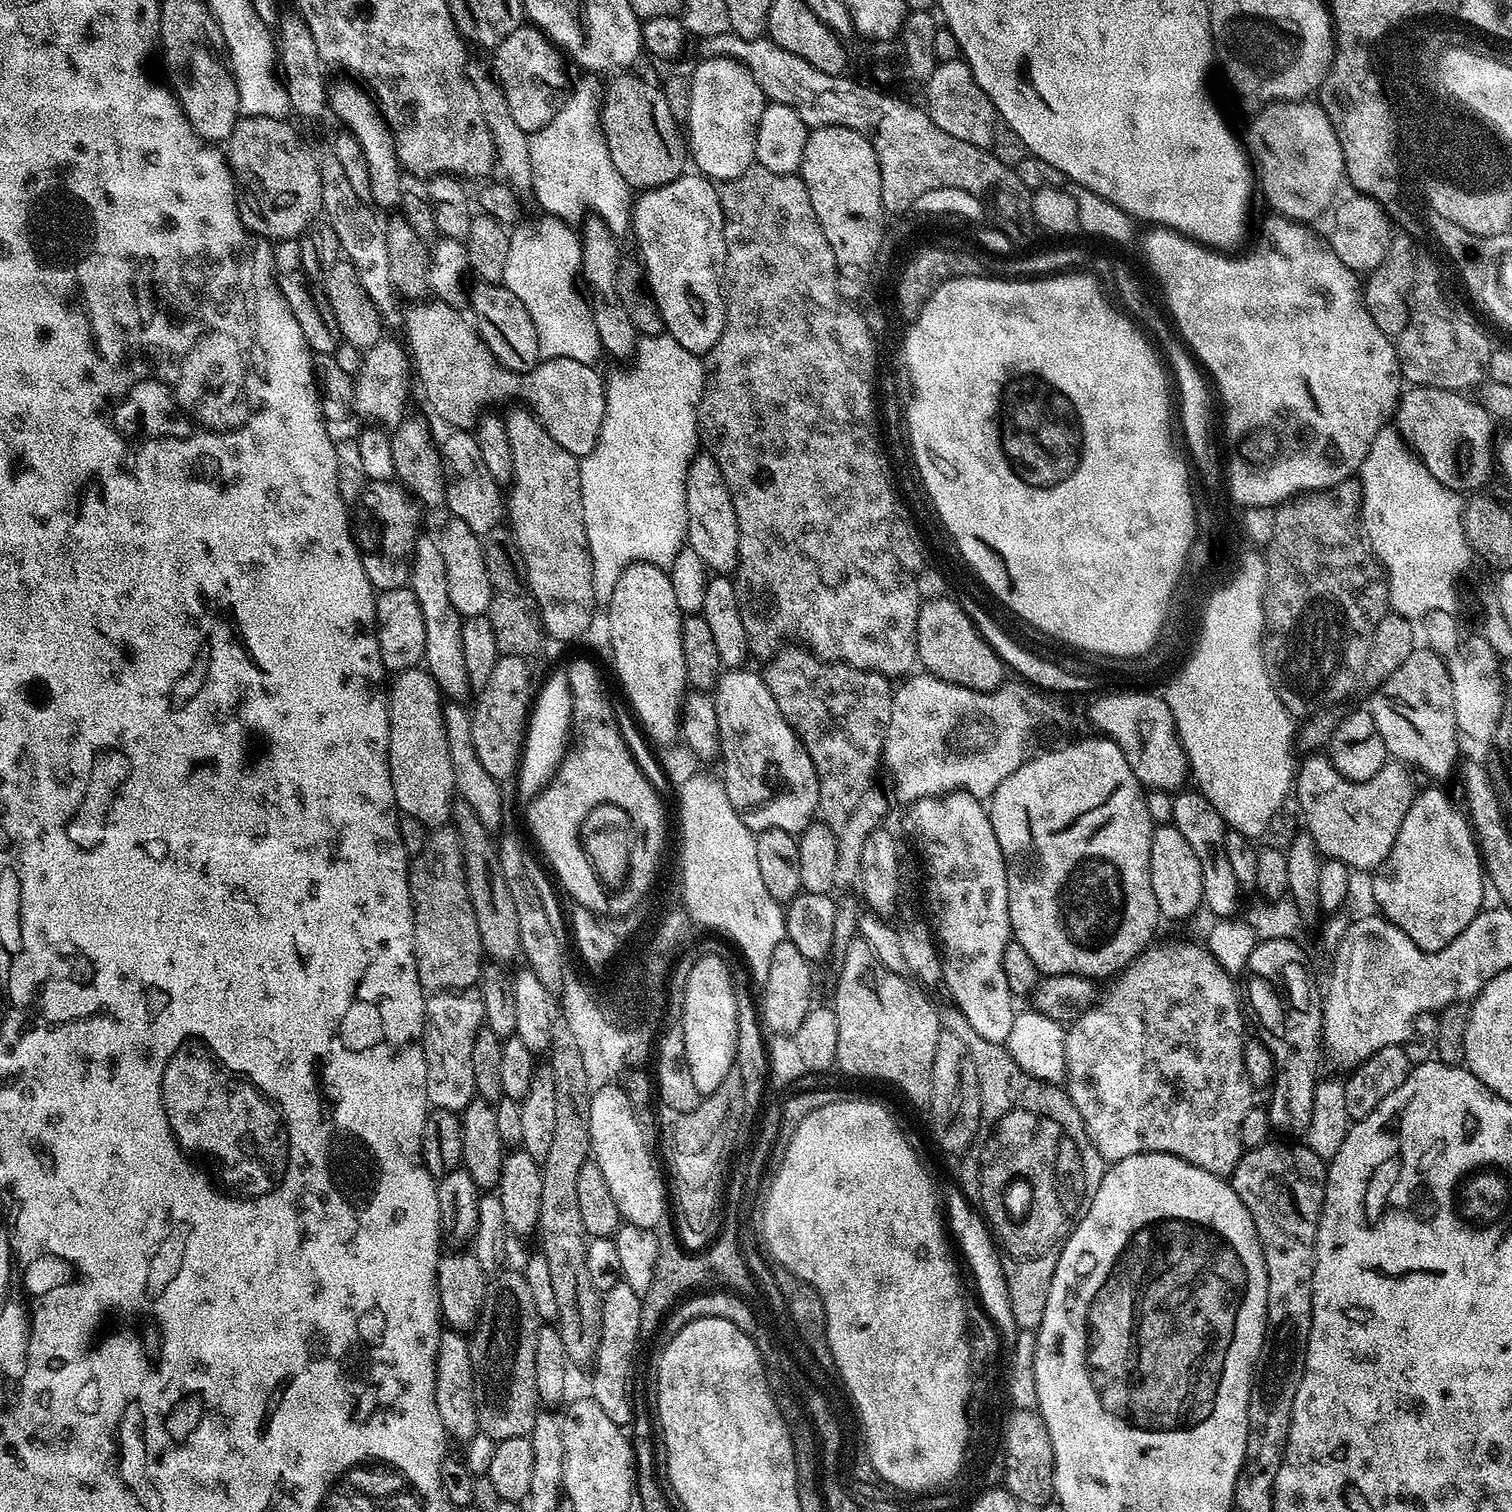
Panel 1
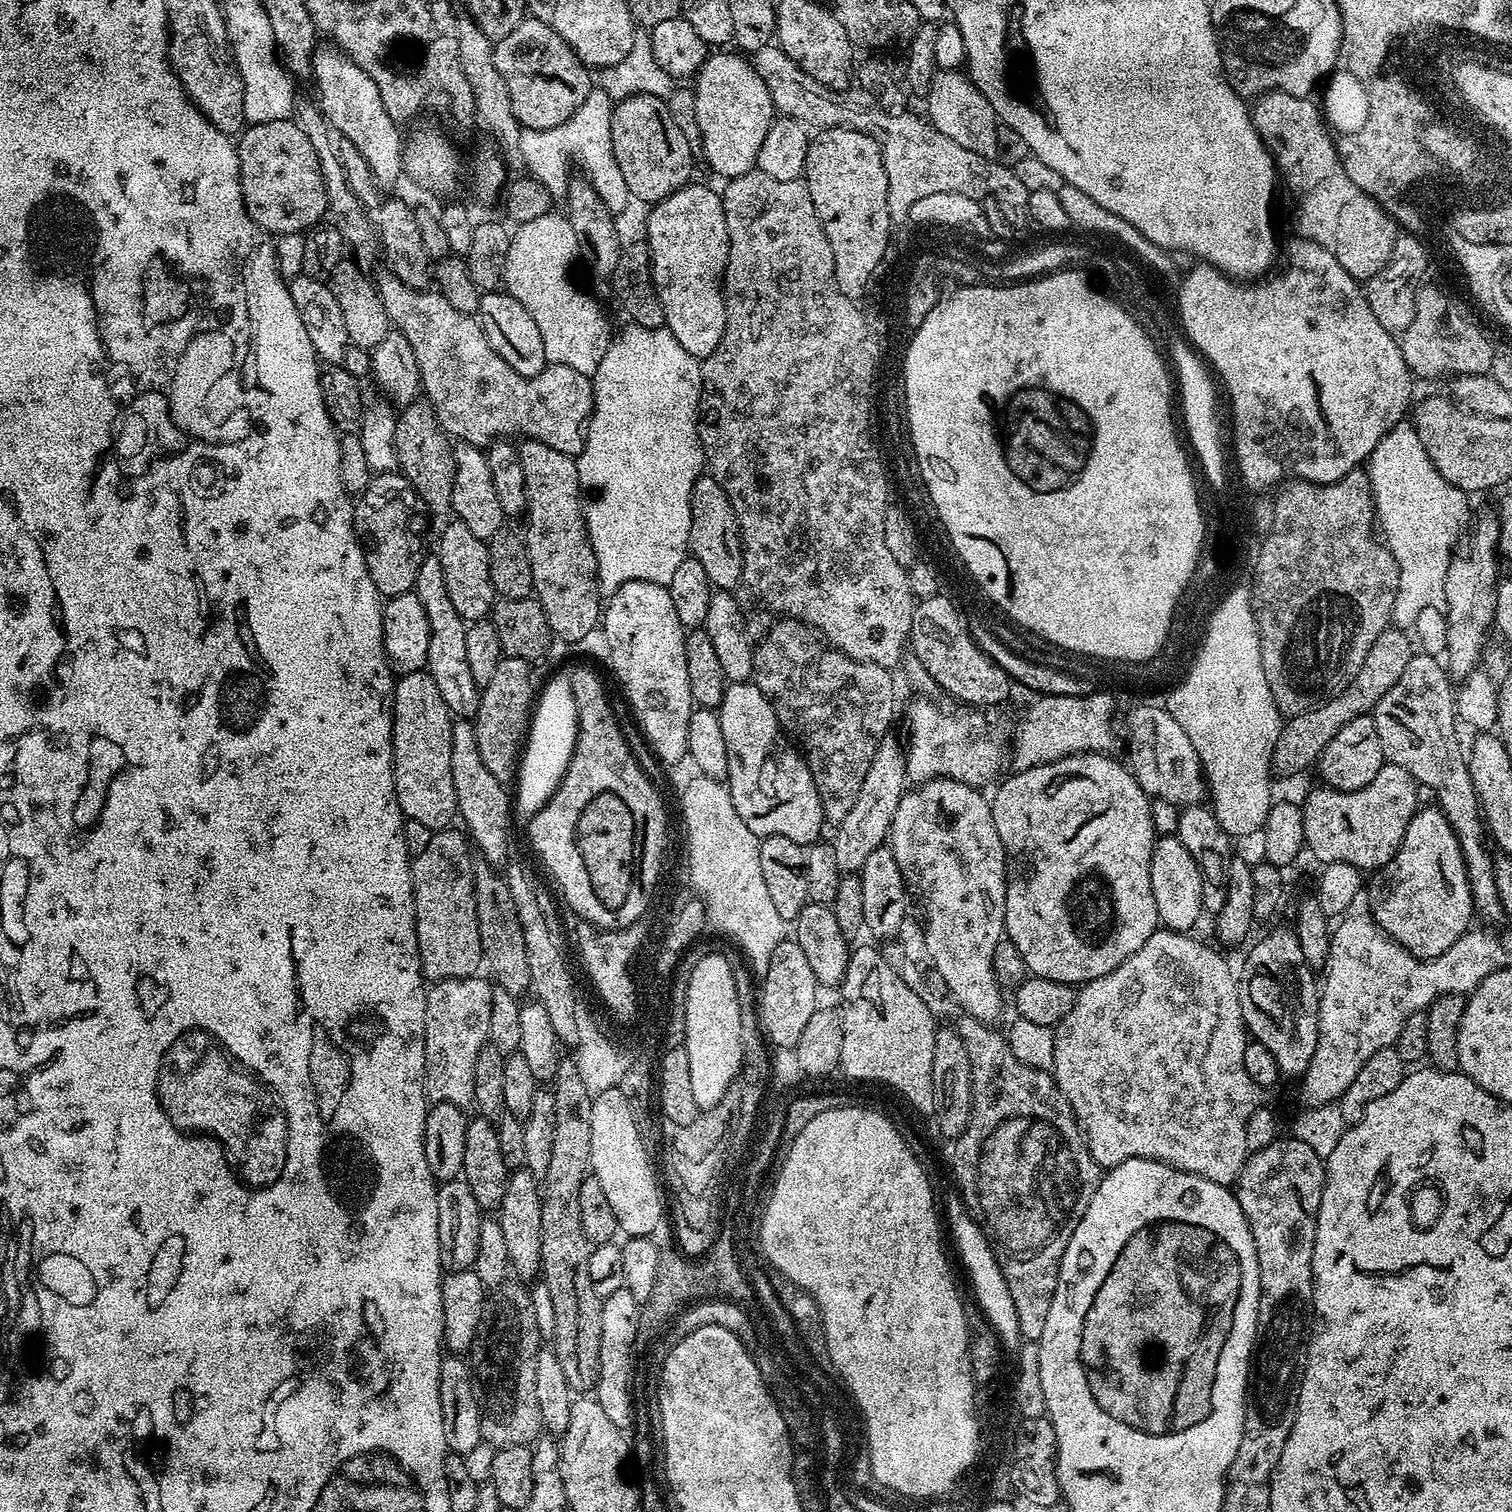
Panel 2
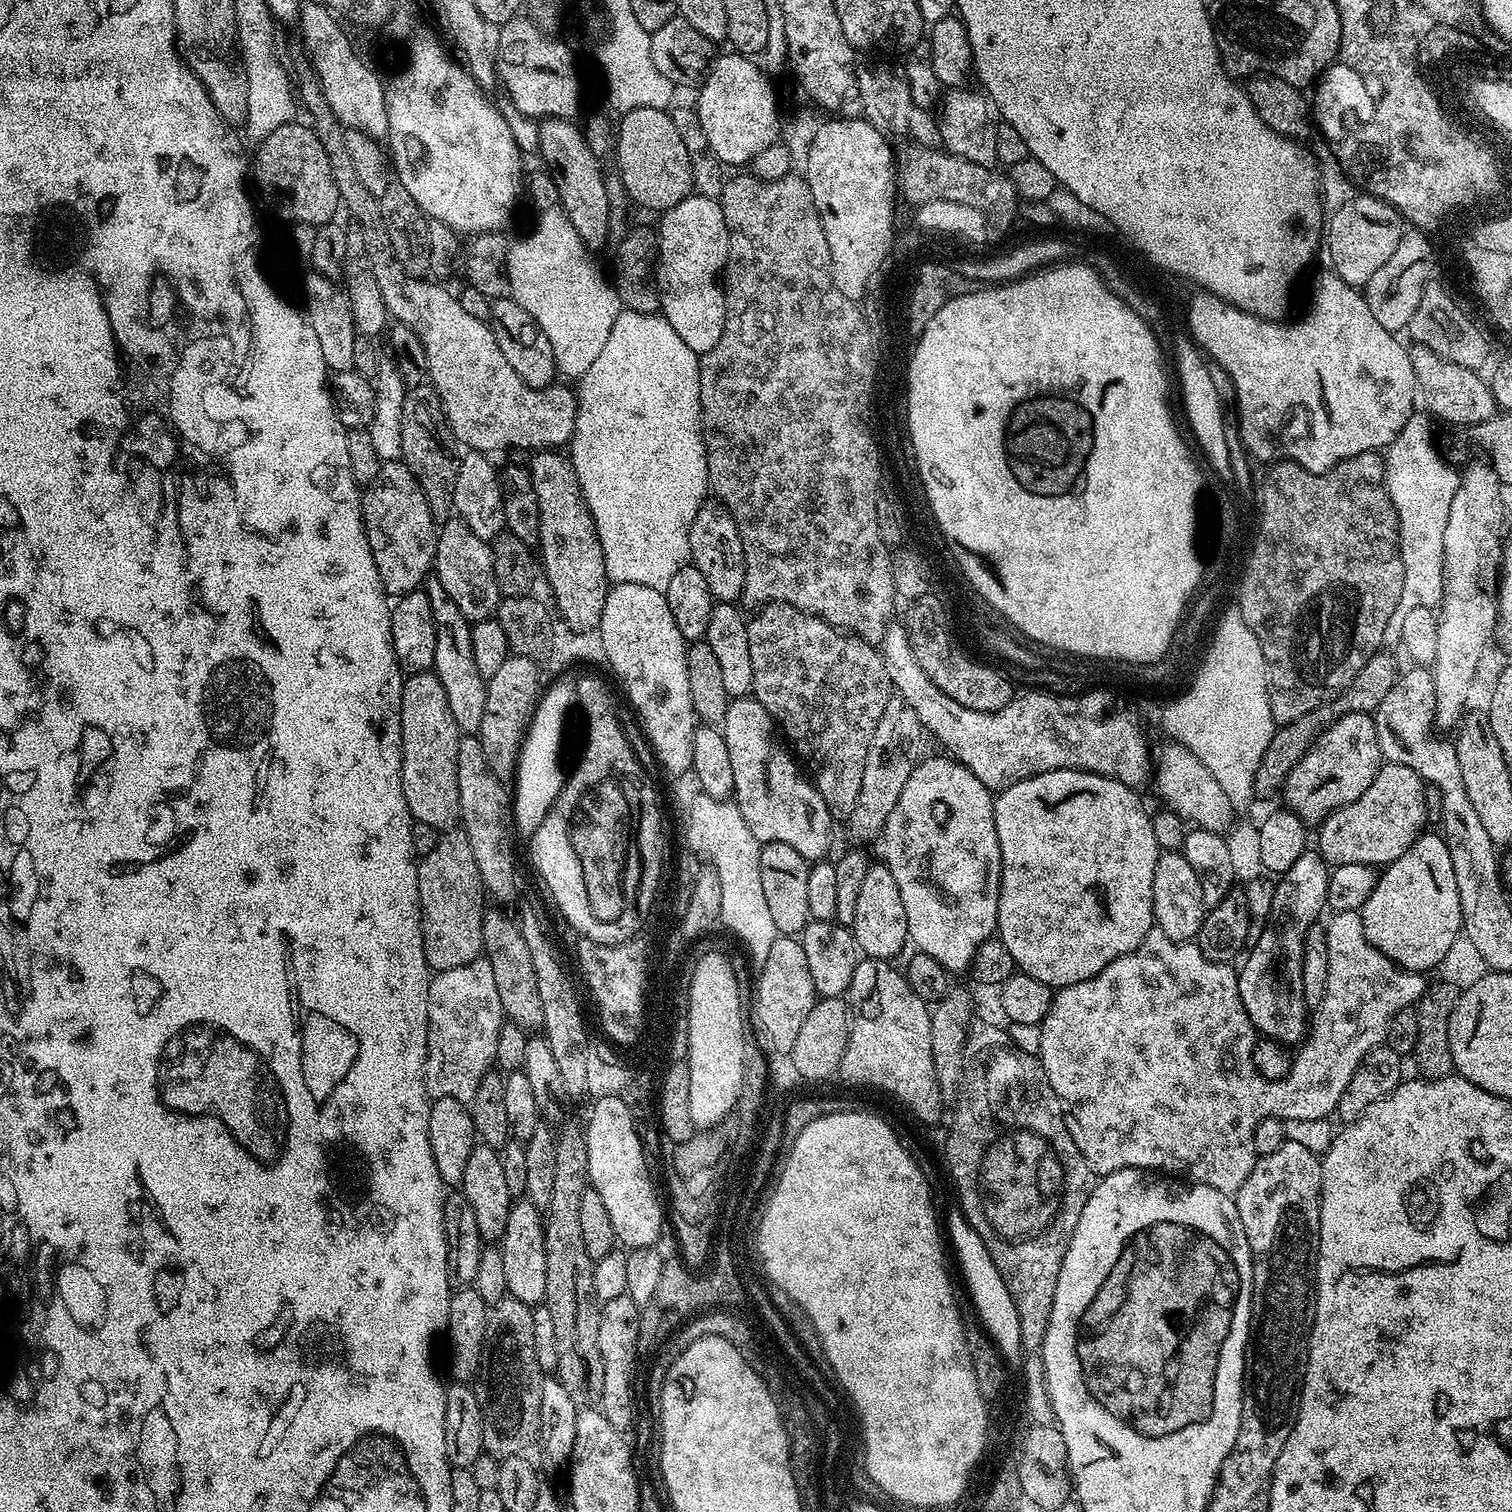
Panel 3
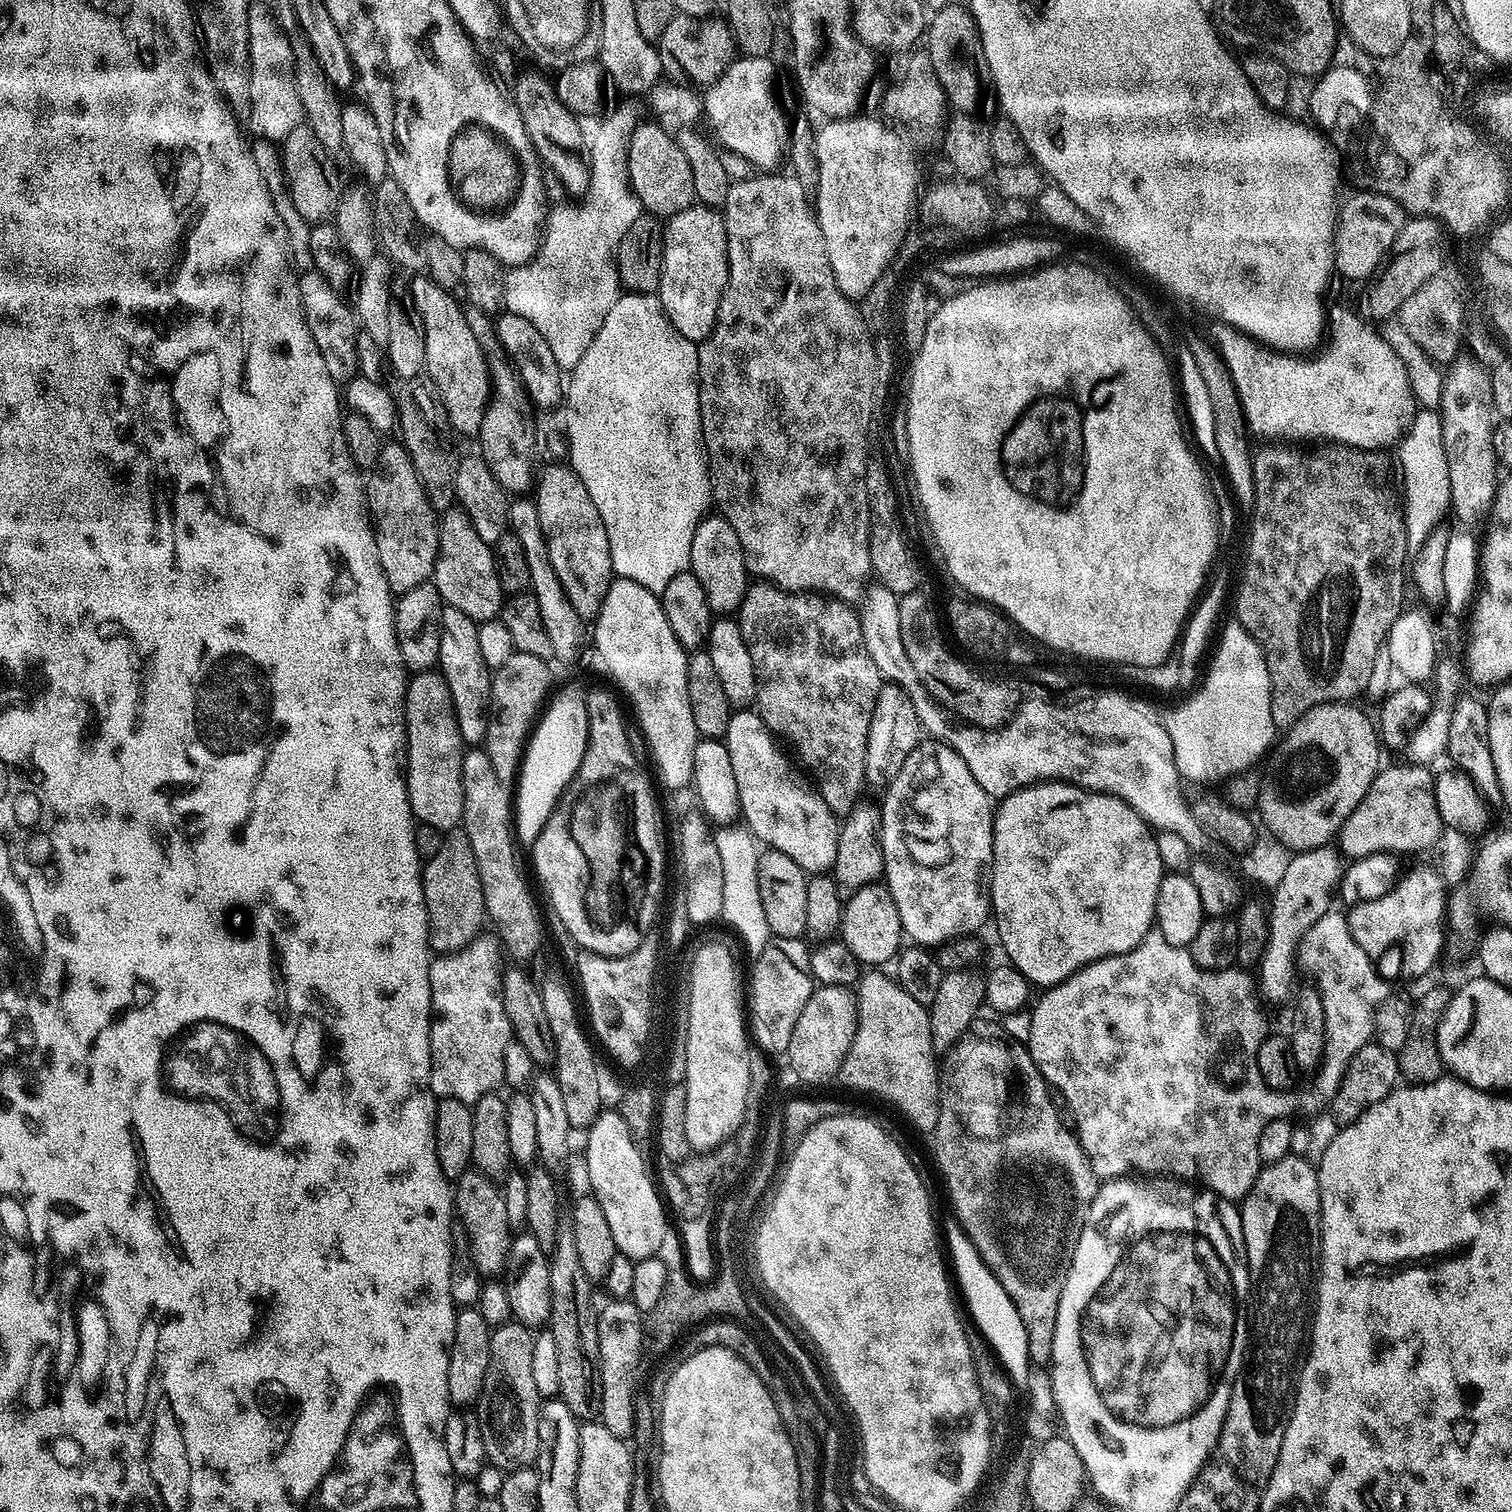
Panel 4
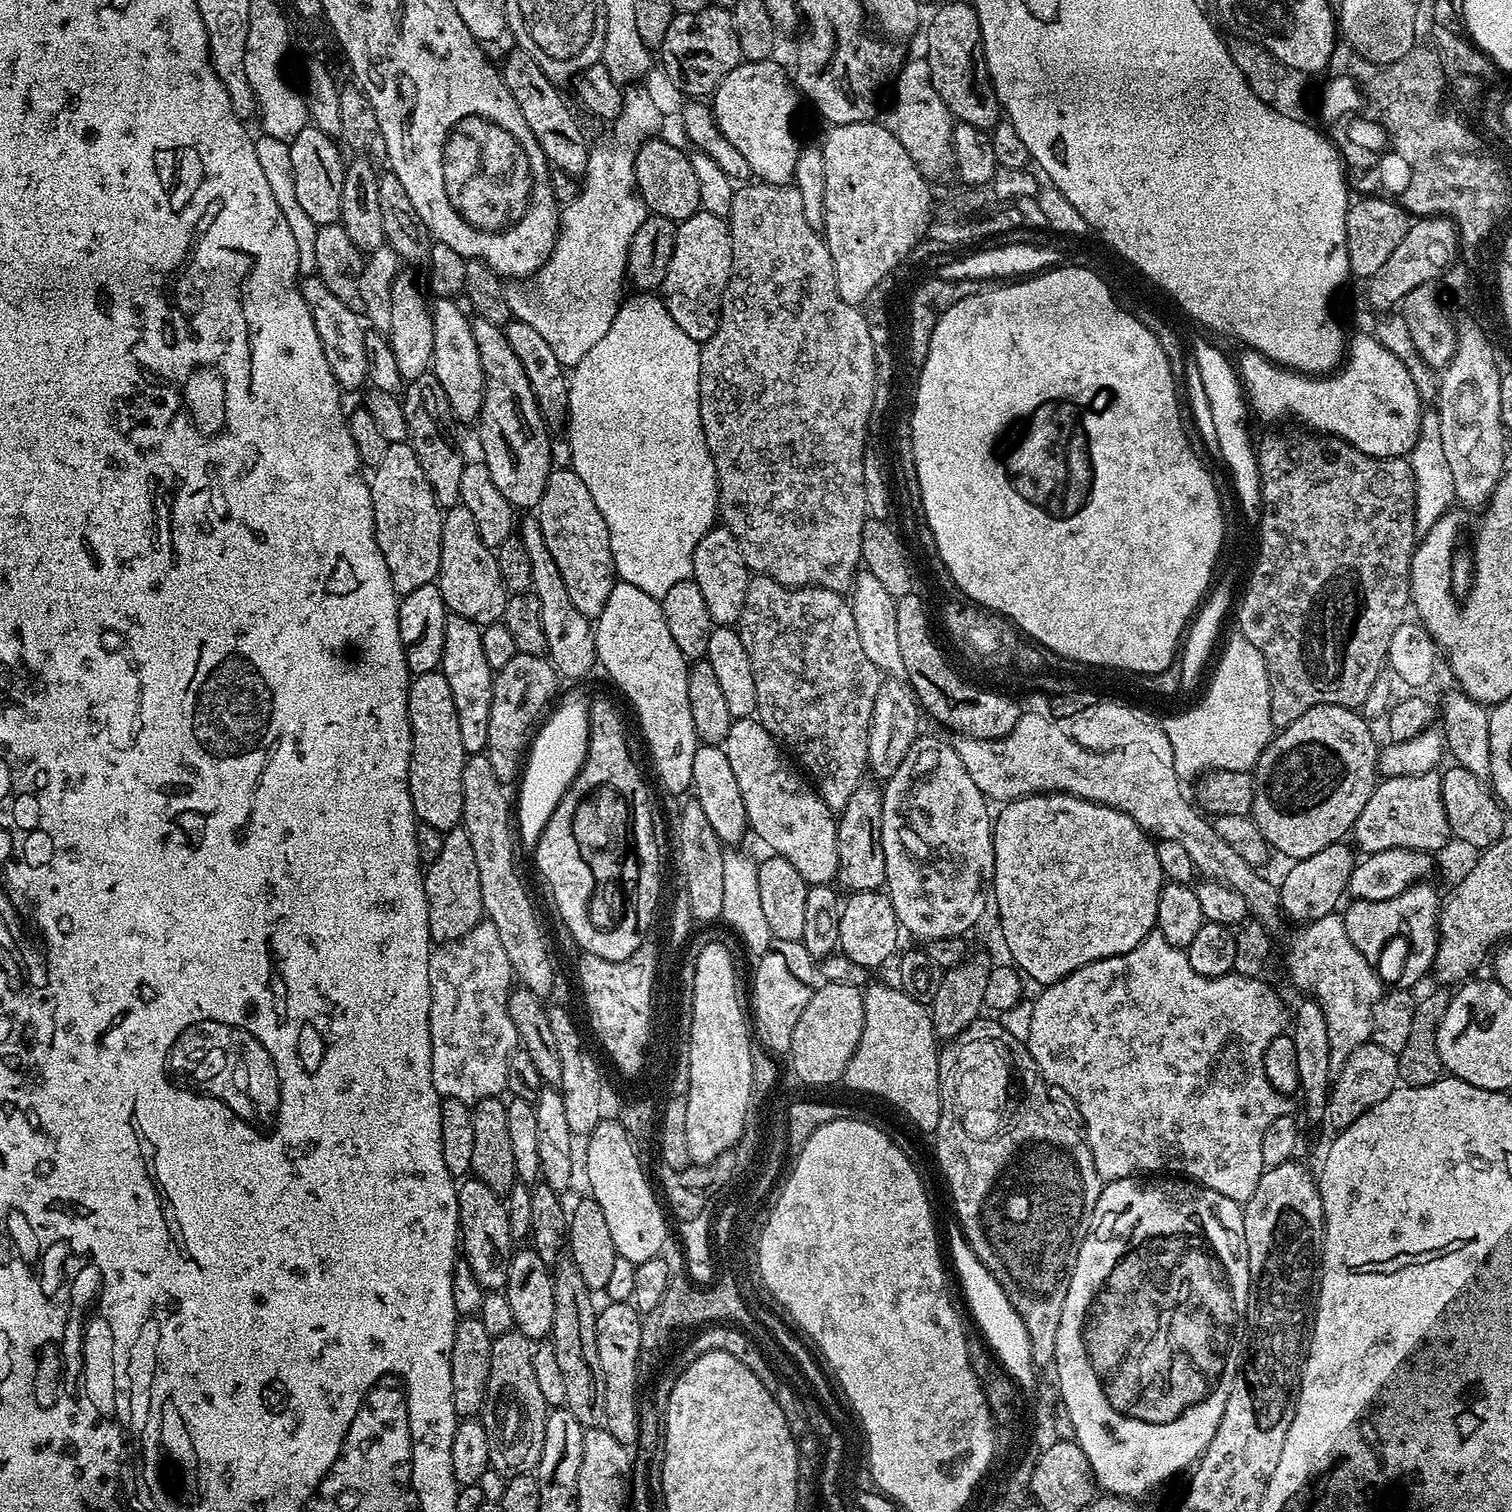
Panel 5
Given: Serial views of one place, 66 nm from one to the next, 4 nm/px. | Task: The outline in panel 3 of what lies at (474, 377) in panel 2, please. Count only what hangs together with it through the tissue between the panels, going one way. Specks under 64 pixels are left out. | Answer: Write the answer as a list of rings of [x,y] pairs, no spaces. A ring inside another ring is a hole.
[[[300,58],[294,68],[294,88],[298,93],[299,103],[310,110],[314,117],[312,126],[316,131],[318,142],[322,142],[322,150],[330,158],[330,174],[334,174],[334,182],[338,186],[343,207],[348,207],[348,212],[353,216],[355,223],[360,229],[367,258],[371,261],[372,274],[378,289],[381,290],[382,302],[385,303],[385,310],[389,317],[397,324],[404,324],[422,342],[422,350],[426,354],[426,373],[432,389],[438,394],[440,405],[444,411],[444,421],[448,423],[448,429],[452,431],[453,441],[457,445],[465,444],[465,449],[493,454],[500,452],[503,448],[532,448],[531,450],[560,450],[571,441],[574,434],[574,422],[576,421],[576,393],[570,387],[563,388],[560,382],[553,382],[547,388],[529,388],[514,374],[514,366],[506,362],[502,350],[498,350],[498,342],[495,341],[491,327],[485,321],[474,318],[472,314],[466,314],[462,310],[459,299],[448,292],[440,296],[440,288],[428,278],[417,278],[411,276],[399,265],[394,254],[391,252],[390,241],[386,238],[386,229],[379,217],[379,202],[377,197],[372,196],[358,182],[358,174],[354,171],[354,162],[350,154],[346,154],[346,142],[343,124],[334,118],[330,106],[326,106],[326,98],[322,94],[322,86],[316,77],[316,71],[311,62],[306,58]]]

